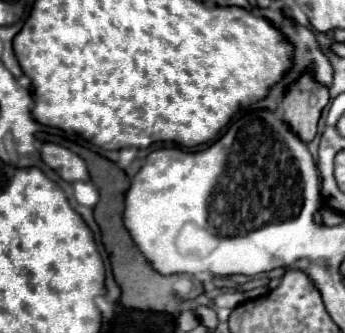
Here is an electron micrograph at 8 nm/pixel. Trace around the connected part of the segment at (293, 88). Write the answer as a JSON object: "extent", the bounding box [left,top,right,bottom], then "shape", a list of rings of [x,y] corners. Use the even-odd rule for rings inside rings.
{"extent":[283,72,329,142],"shape":[[[303,72],[295,82],[289,84],[283,100],[283,120],[303,140],[311,142],[317,132],[317,120],[321,110],[329,102],[329,88],[313,78],[313,72]]]}

